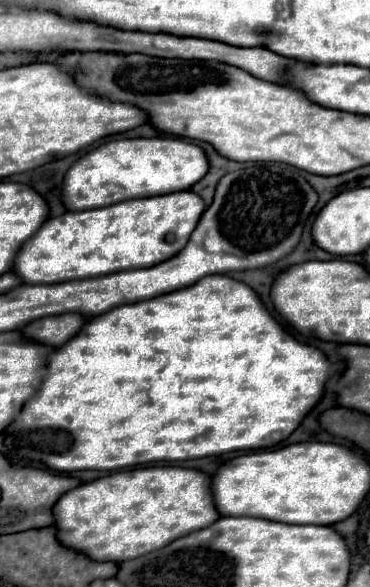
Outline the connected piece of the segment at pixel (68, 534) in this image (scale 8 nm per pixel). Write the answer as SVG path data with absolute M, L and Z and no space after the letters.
M137 467L129 471L117 471L107 477L95 479L91 483L83 483L77 489L65 493L55 509L55 527L59 533L59 541L65 547L81 551L95 561L129 561L141 557L145 553L163 549L173 543L177 537L185 537L197 529L205 529L221 519L217 507L213 505L213 493L209 489L209 475L197 469L185 467Z

